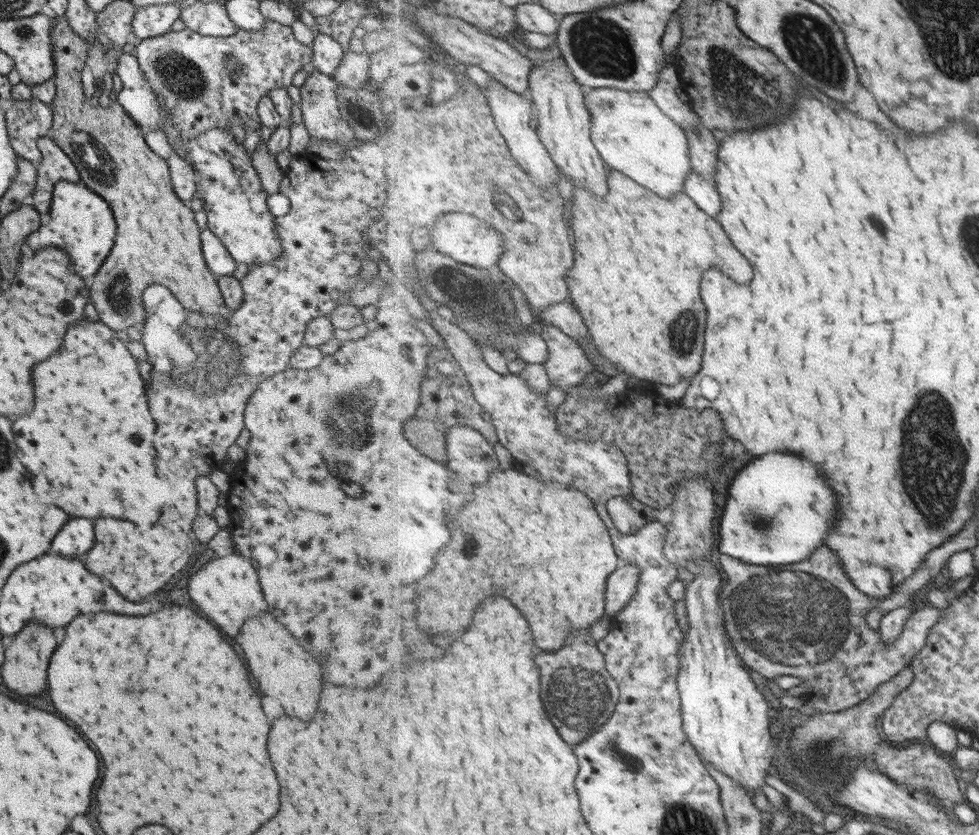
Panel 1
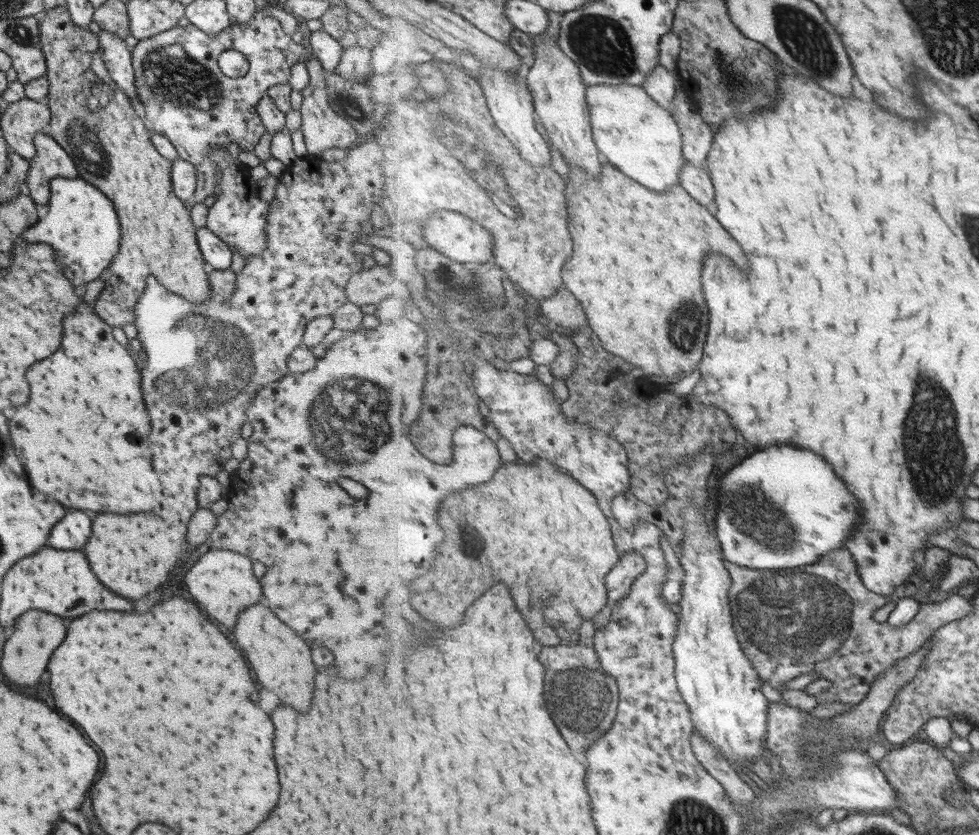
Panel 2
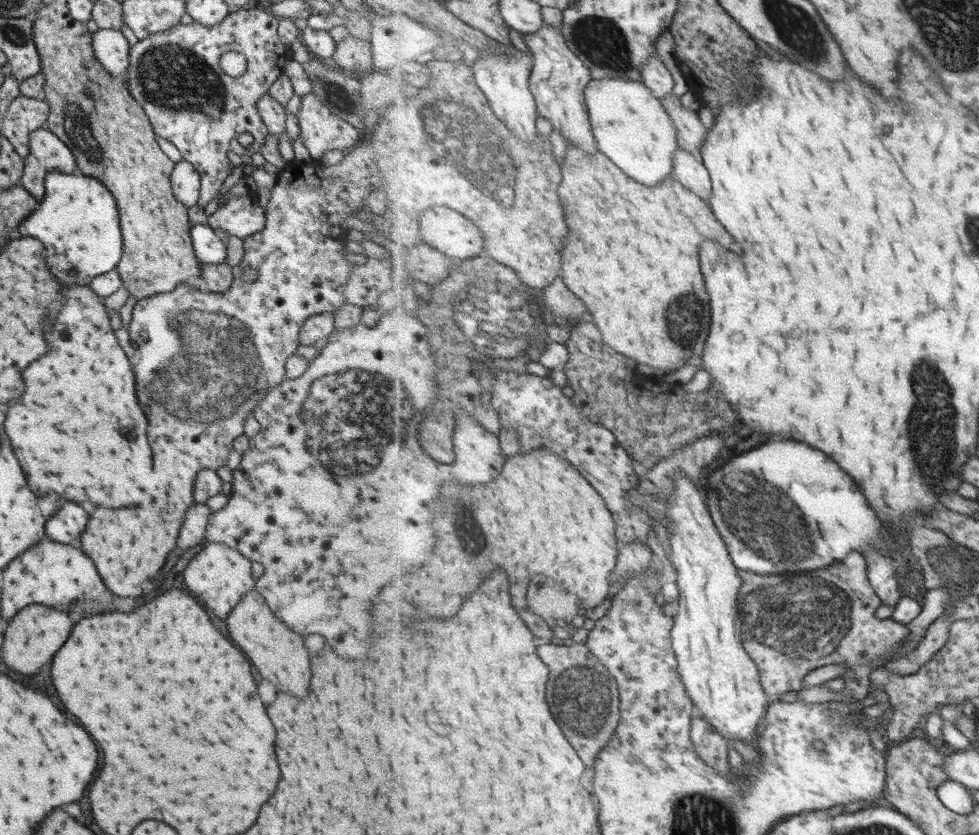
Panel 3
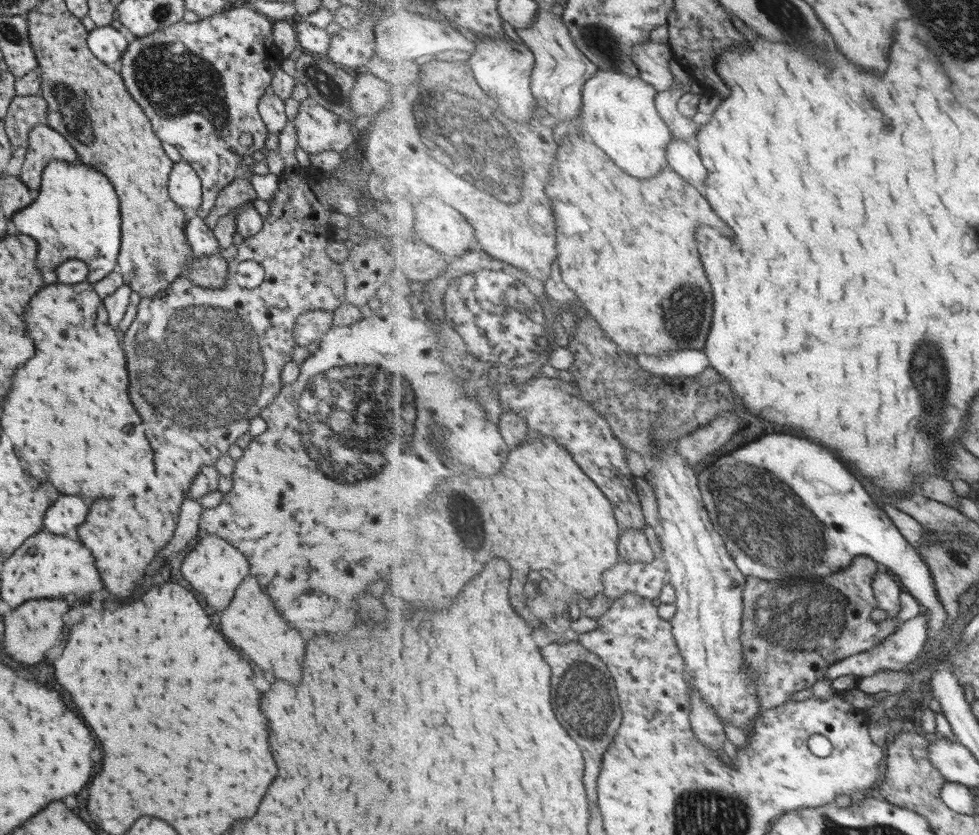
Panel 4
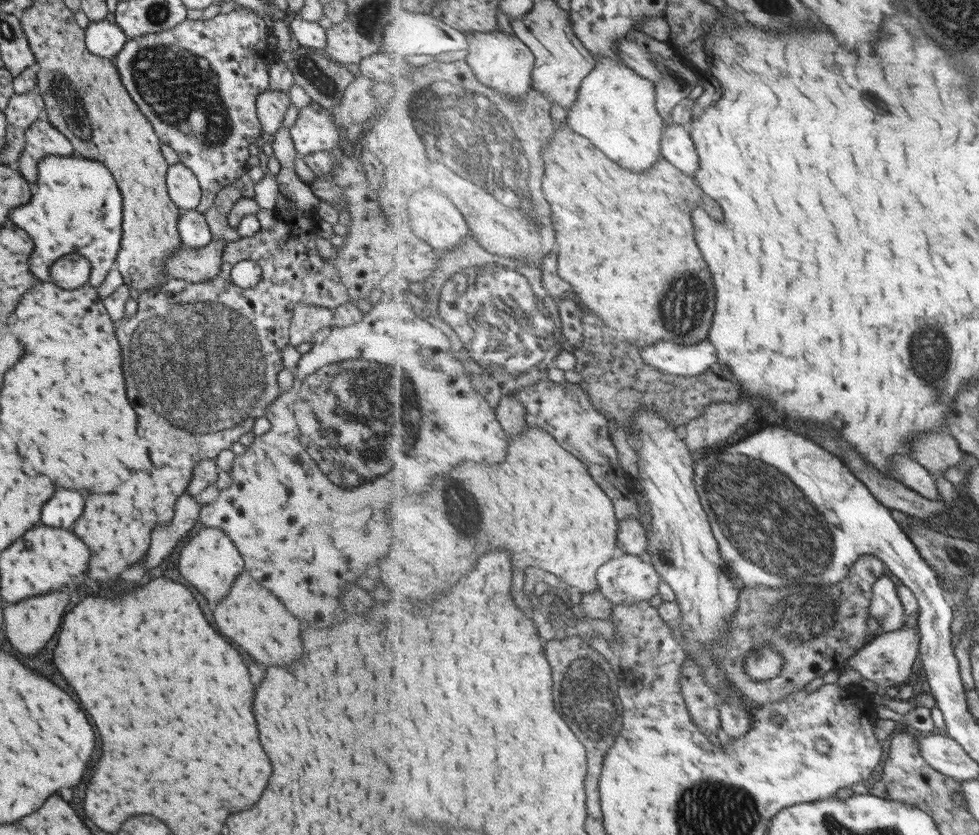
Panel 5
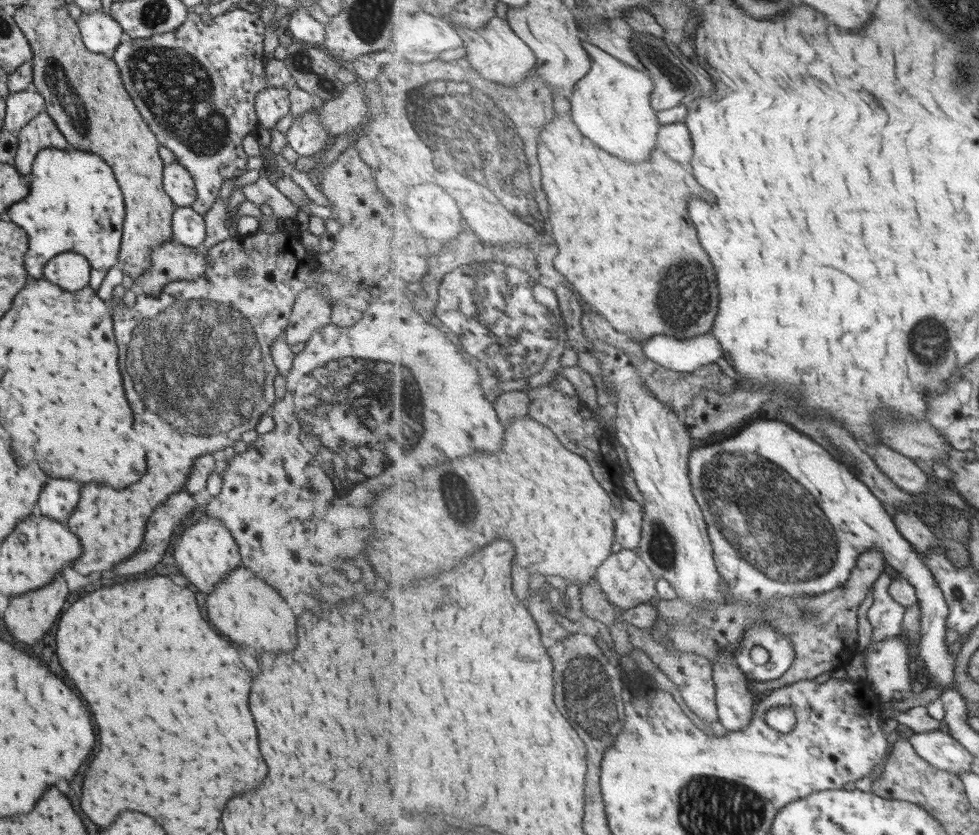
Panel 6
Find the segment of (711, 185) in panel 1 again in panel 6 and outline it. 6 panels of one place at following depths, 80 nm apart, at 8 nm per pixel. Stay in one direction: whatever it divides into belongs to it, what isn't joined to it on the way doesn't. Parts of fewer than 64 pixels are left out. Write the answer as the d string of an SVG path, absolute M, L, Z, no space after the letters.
M685 122L662 125L658 145L665 151L665 154L671 156L686 168L693 168L691 162L693 156L695 156L694 143Z

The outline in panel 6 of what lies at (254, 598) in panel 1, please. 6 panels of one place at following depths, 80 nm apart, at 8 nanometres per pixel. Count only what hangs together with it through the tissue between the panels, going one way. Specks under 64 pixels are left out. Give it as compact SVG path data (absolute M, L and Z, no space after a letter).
M204 513L197 520L190 520L189 524L185 523L179 534L179 538L173 540L175 542L173 558L175 558L181 574L205 594L209 594L215 583L219 582L221 578L225 580L226 574L230 570L241 565L238 546L229 530L216 518L208 517Z

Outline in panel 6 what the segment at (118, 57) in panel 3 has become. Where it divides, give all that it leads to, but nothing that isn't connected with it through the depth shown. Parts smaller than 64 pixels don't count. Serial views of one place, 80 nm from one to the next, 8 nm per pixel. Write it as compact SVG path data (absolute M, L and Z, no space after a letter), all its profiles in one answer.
M101 9L82 12L76 25L84 47L91 52L112 58L113 51L125 39L122 28L110 14Z

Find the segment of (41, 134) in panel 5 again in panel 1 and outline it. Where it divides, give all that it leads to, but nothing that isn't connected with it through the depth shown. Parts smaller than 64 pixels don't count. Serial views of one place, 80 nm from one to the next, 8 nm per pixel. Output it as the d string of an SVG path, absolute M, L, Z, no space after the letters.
M49 137L39 138L36 144L41 158L34 164L36 175L31 194L32 208L38 214L46 214L51 204L53 185L59 181L77 183L80 178L76 166Z

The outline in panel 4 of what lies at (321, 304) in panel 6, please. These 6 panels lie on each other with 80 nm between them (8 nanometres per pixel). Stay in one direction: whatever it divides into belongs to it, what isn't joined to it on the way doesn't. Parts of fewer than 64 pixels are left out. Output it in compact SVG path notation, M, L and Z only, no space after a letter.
M308 310L297 316L293 325L293 342L305 347L310 342L316 342L331 328L332 311Z

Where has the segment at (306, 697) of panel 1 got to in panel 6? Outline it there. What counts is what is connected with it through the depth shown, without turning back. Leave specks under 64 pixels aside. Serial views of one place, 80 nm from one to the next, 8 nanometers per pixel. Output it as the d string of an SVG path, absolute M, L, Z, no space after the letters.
M243 565L230 570L226 574L225 580L221 578L219 582L215 583L211 594L207 594L207 598L205 598L205 612L207 612L207 618L211 620L211 624L221 634L229 636L231 640L235 640L239 644L251 646L257 654L261 654L261 652L279 654L279 652L287 652L287 650L295 648L295 642L297 642L297 638L295 638L295 616L293 616L291 608L283 604L283 600L281 600L280 594L277 594L277 590L273 590L273 587L259 580L259 577L256 577L251 570Z

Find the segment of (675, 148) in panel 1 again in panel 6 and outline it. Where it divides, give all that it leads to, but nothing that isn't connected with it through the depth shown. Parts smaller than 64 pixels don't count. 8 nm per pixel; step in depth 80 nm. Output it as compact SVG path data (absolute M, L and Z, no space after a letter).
M587 40L583 43L592 57L592 69L576 86L575 93L569 100L573 122L581 128L583 134L587 134L607 152L635 164L648 161L659 146L662 127L657 120L657 110L652 106L653 90L656 87L651 75L615 58Z

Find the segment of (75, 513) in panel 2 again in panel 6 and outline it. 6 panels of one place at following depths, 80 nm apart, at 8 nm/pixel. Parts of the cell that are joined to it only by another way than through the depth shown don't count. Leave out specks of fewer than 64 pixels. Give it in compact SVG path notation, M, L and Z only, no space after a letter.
M49 478L37 496L43 516L63 524L79 500L79 484L61 478Z

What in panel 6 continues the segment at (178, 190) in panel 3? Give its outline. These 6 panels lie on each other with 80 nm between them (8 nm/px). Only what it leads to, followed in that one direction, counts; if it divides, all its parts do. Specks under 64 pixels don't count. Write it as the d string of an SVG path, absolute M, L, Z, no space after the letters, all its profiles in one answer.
M179 163L163 165L162 187L175 207L192 206L196 197L193 179Z

